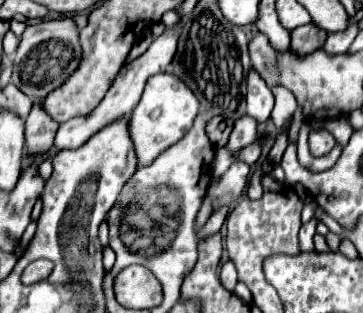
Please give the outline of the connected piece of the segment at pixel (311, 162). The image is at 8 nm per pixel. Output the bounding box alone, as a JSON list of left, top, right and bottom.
[297,124,342,172]

